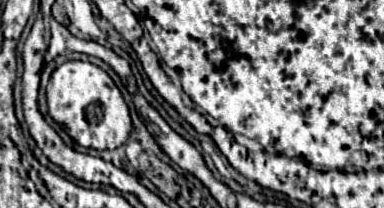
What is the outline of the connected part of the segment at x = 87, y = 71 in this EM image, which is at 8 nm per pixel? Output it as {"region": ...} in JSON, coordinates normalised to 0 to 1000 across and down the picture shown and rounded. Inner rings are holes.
{"region":[[[174,293],[154,332],[138,341],[128,409],[122,409],[122,505],[128,505],[128,553],[164,611],[164,630],[211,707],[242,707],[253,726],[268,716],[305,716],[315,707],[341,639],[341,563],[336,563],[336,514],[294,399],[294,380],[253,313],[227,303],[227,293]]]}

